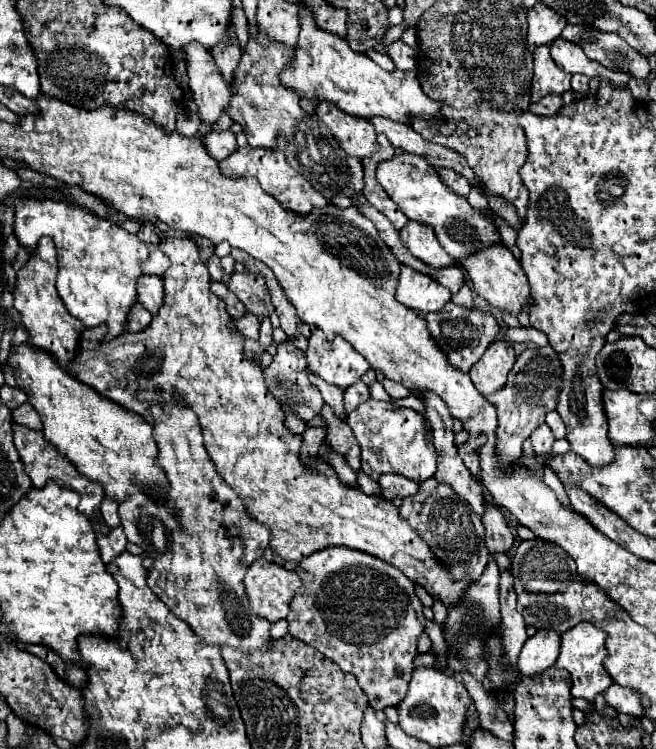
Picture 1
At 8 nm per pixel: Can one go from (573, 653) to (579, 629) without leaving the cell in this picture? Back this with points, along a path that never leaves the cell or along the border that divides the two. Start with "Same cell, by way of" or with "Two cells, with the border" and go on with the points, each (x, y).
Same cell, by way of (580, 650)

